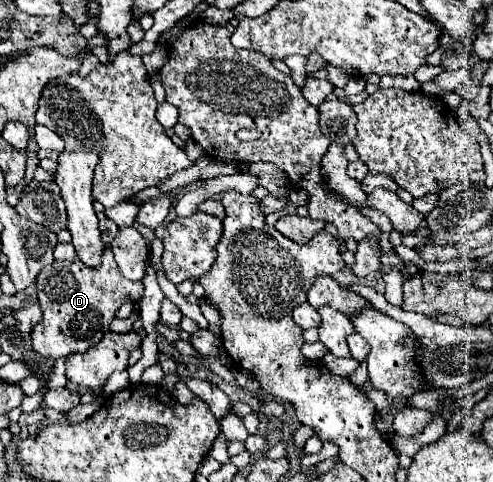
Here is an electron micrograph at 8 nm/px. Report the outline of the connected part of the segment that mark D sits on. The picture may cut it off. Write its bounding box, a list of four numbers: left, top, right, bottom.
[32,250,144,360]

